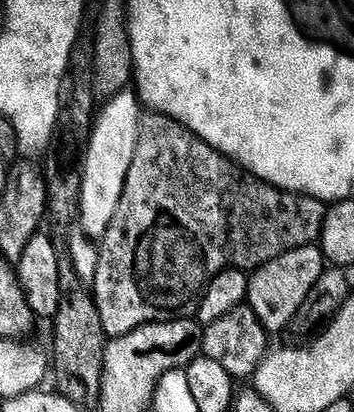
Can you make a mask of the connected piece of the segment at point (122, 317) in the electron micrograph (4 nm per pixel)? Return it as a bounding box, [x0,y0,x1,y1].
[92,120,326,339]

